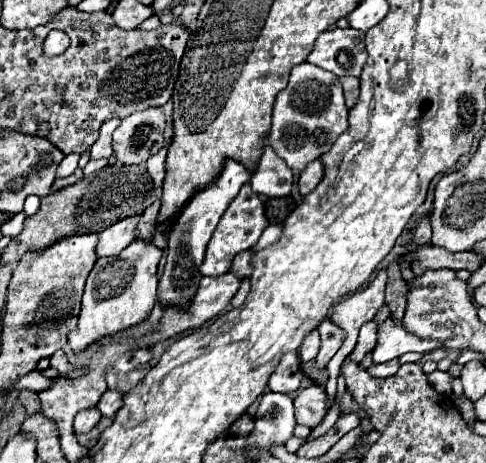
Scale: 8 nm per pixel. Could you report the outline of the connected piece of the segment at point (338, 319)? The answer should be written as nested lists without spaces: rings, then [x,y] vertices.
[[[380,270],[376,274],[376,278],[368,284],[368,288],[362,294],[354,294],[346,300],[342,300],[330,320],[334,320],[344,332],[346,332],[346,340],[342,344],[342,348],[336,352],[336,356],[328,362],[328,382],[326,382],[326,392],[330,398],[334,398],[336,394],[336,378],[338,378],[338,368],[342,364],[342,360],[354,350],[356,346],[356,338],[358,338],[358,330],[362,328],[362,324],[370,322],[376,312],[384,306],[384,288],[386,288],[386,270]]]

